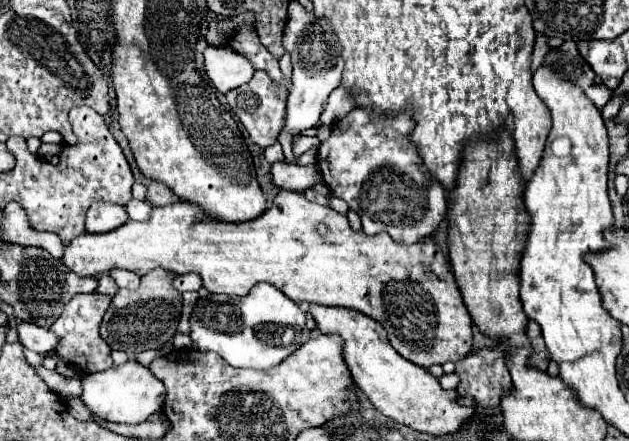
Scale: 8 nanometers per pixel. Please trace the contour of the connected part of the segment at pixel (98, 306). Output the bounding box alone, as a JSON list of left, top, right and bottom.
[51,293,113,373]

